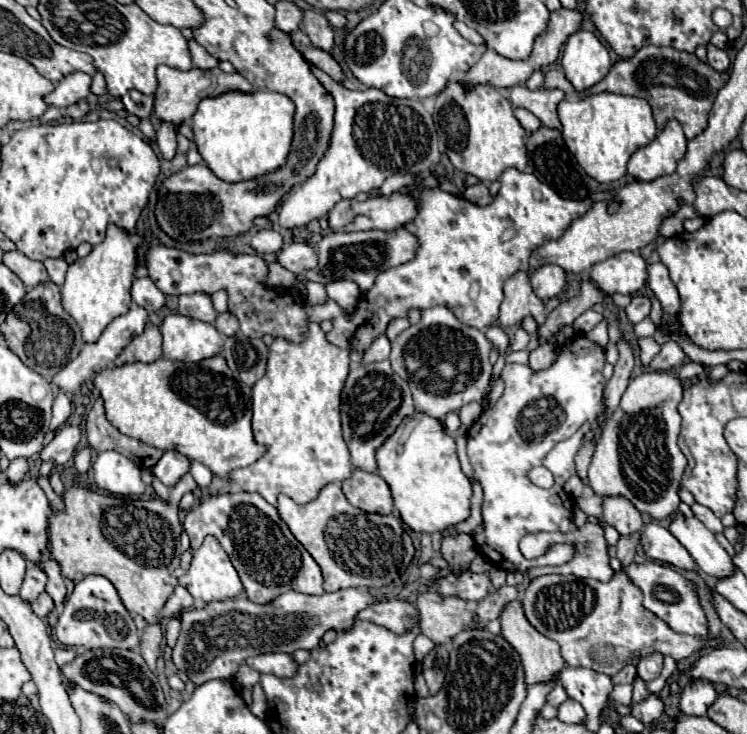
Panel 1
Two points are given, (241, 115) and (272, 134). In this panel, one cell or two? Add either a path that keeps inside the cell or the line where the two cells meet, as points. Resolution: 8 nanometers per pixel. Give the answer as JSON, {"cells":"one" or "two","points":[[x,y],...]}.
{"cells":"one","points":[[257,128]]}

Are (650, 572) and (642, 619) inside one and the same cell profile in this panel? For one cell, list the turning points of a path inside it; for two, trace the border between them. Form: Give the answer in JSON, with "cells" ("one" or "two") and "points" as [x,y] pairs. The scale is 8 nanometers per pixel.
{"cells":"two","points":[[621,572],[626,573],[627,577],[642,591],[643,607],[668,624],[674,632],[702,638],[708,637]]}

